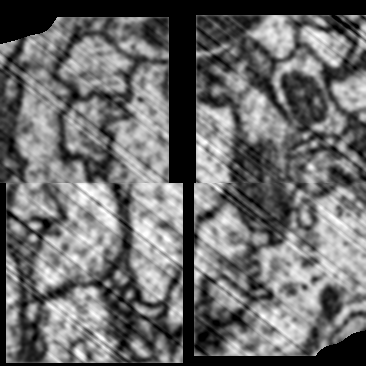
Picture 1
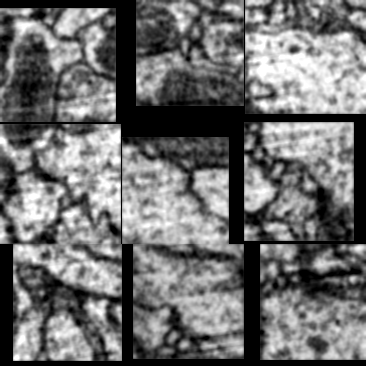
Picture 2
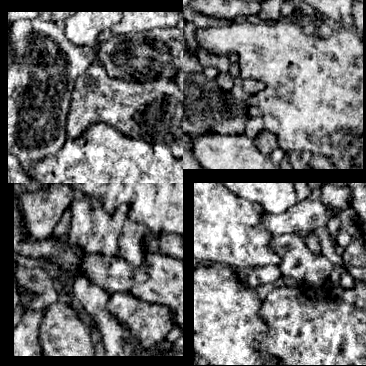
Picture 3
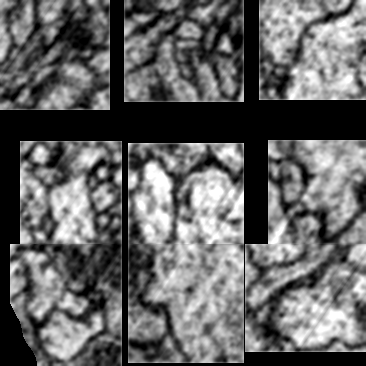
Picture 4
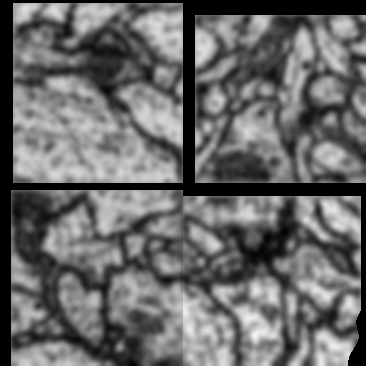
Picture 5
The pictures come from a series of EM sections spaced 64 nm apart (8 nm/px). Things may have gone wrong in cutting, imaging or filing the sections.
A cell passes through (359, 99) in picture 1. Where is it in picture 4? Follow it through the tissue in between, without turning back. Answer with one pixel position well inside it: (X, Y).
(49, 292)

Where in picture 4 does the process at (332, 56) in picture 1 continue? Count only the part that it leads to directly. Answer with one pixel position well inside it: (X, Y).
(63, 337)

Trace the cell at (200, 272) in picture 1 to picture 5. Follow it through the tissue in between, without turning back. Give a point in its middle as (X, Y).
(158, 114)

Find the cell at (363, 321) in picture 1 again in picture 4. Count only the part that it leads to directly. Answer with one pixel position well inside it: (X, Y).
(51, 5)

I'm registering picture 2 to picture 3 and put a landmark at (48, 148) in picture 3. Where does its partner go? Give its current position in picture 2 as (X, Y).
(38, 138)

